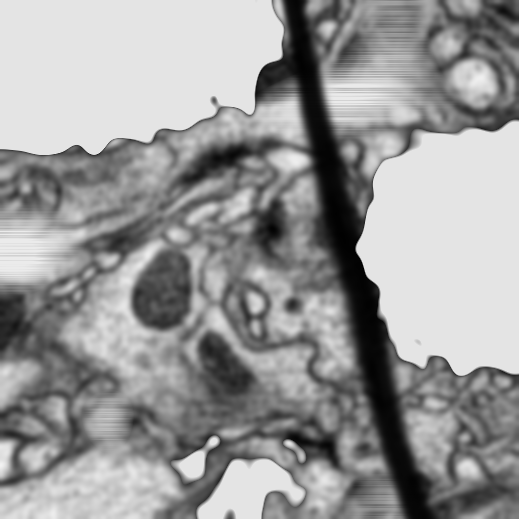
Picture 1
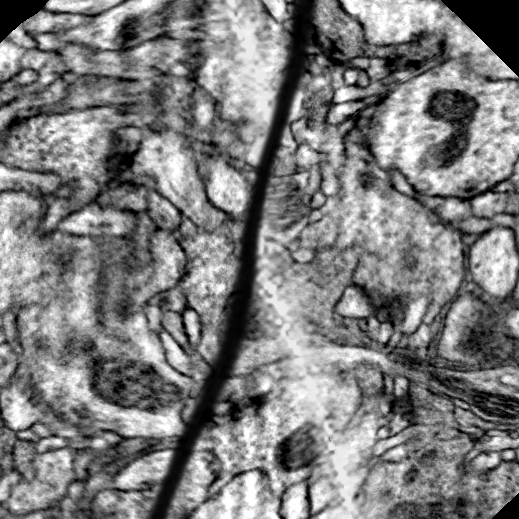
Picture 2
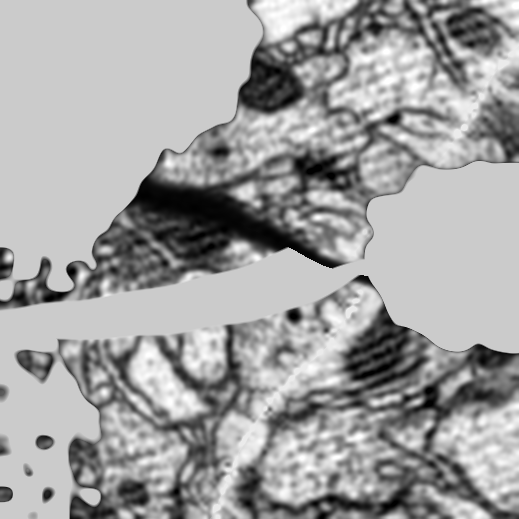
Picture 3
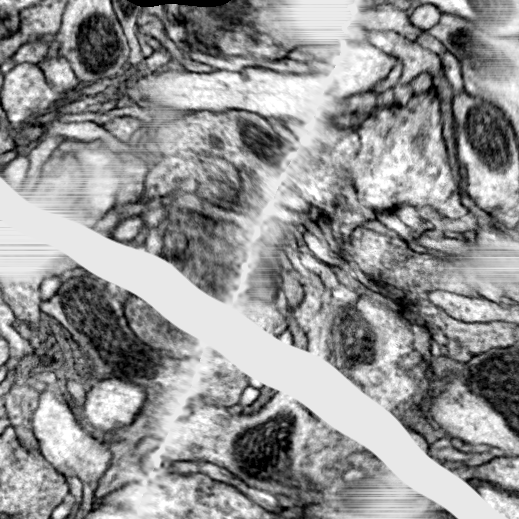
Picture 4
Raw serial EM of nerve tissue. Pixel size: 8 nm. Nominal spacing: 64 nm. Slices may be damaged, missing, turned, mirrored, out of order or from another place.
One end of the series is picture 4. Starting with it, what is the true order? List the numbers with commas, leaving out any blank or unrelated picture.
4, 3, 1, 2

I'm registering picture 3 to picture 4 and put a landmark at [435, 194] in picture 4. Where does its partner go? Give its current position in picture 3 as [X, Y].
[435, 93]

